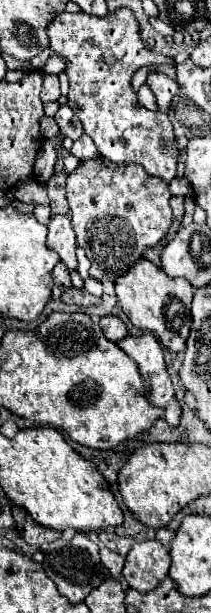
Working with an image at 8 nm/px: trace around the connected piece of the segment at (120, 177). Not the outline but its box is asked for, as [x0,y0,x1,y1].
[67,156,171,282]

